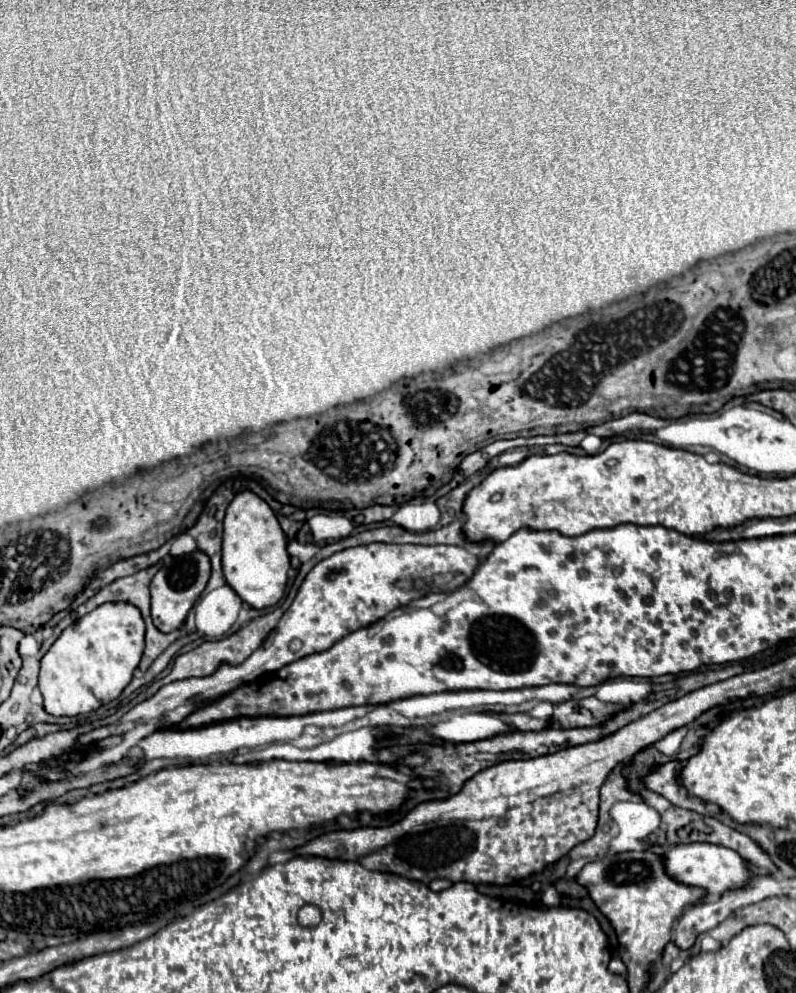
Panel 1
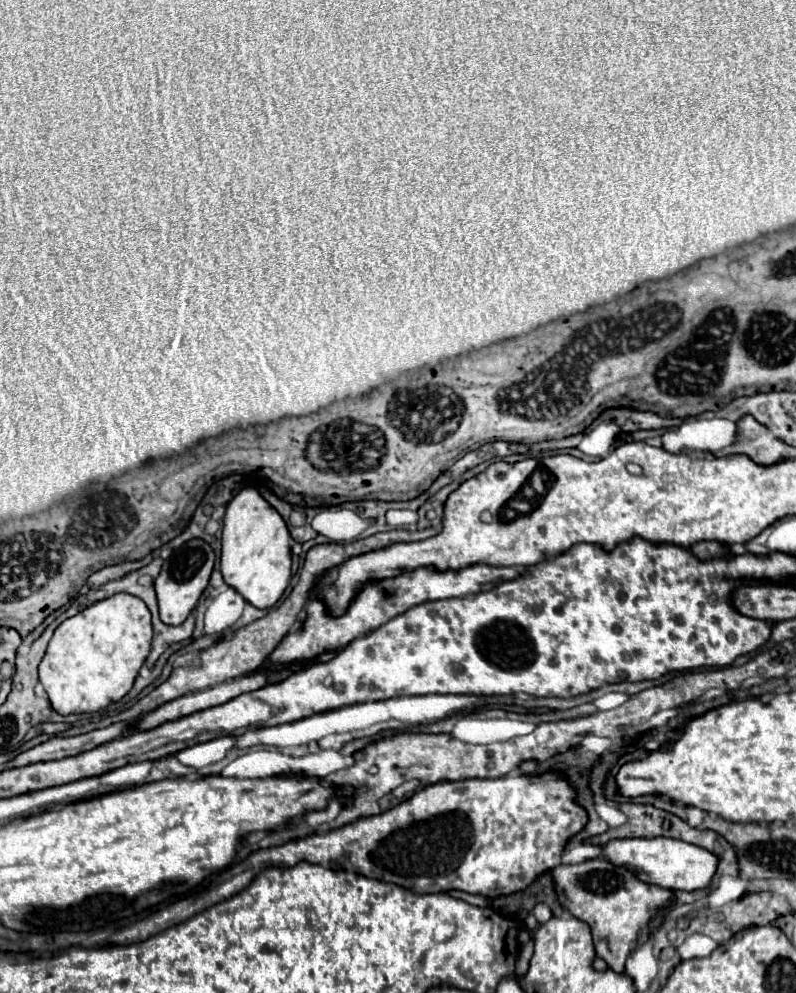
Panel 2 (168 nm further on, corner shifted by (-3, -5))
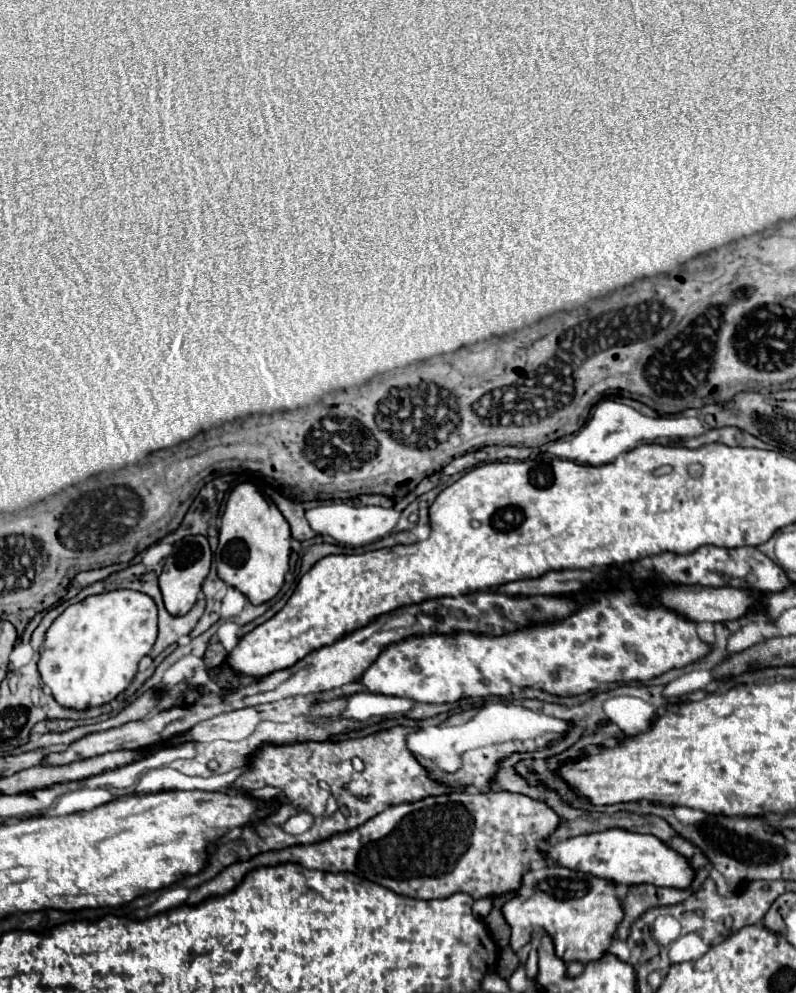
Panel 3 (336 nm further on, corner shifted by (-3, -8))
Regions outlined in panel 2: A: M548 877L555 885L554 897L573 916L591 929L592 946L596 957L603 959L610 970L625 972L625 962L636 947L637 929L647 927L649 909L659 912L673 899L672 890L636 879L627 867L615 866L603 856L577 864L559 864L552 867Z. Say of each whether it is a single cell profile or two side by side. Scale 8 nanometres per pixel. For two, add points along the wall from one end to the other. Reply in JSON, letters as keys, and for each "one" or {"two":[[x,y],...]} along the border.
{"A":"one"}

